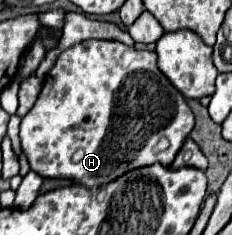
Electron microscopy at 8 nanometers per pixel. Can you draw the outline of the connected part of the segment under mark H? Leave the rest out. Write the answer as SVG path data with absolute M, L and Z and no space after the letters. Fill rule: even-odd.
M86 39L66 49L44 79L38 101L22 119L20 141L28 155L30 169L42 177L66 177L84 187L102 187L122 173L152 163L170 165L194 127L194 115L184 95L156 67L156 53L134 49L120 41ZM160 139L168 139L168 147L156 151Z

